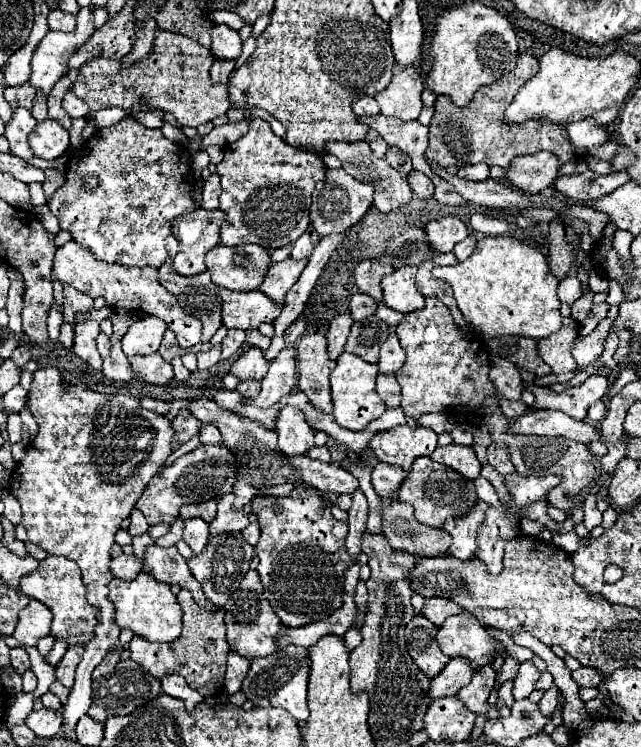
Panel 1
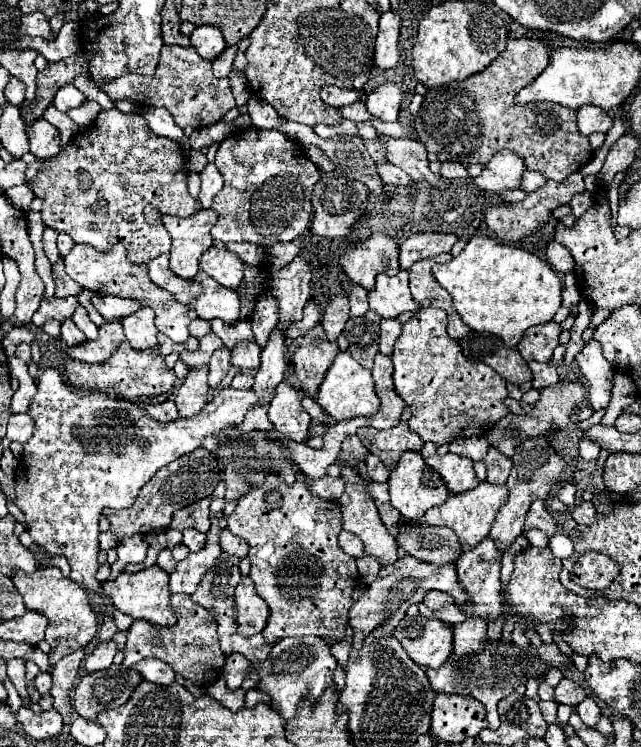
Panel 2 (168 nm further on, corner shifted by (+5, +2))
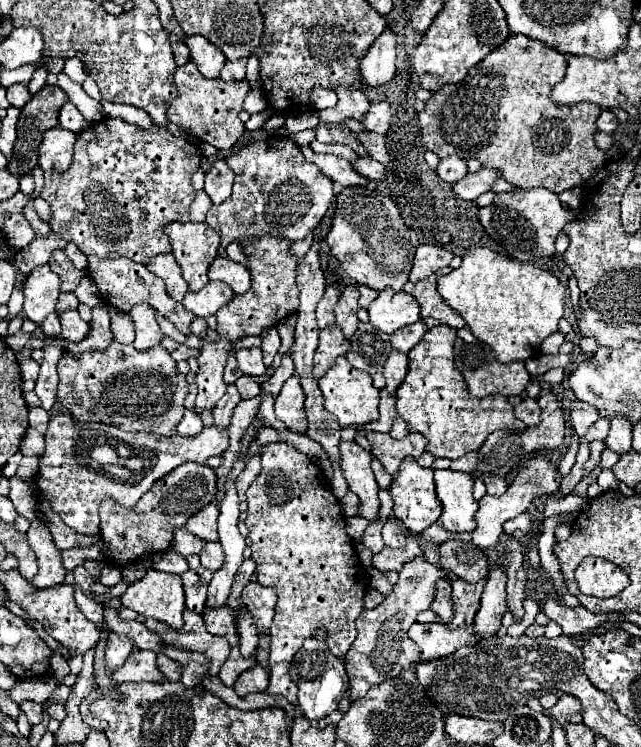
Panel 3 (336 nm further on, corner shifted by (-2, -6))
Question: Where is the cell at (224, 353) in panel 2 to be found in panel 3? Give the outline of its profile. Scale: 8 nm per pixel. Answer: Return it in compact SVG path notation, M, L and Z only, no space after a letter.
M227 384L225 396L223 396L223 398L217 402L217 406L213 408L213 418L215 418L215 424L217 424L217 426L221 426L221 428L229 426L231 416L233 416L233 408L239 404L239 400L241 400L241 396L239 396L235 384Z

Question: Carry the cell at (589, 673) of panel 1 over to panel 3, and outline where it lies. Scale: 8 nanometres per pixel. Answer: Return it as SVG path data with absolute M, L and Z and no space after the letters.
M563 694L559 698L559 702L549 712L563 726L569 724L569 722L581 722L581 718L583 718L581 716L581 704L579 704L579 700L575 700L573 696L567 696L567 694Z

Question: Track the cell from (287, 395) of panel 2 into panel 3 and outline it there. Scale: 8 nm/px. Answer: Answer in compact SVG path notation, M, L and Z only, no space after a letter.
M293 374L281 388L277 400L275 400L275 416L277 420L285 422L287 430L295 434L305 434L307 432L307 416L305 416L305 394L299 384L299 376Z

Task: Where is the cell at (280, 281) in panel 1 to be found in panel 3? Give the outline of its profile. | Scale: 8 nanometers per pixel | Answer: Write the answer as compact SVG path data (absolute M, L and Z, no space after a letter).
M265 328L261 332L261 350L263 350L263 360L269 366L273 362L273 356L279 352L281 346L281 338L277 328Z

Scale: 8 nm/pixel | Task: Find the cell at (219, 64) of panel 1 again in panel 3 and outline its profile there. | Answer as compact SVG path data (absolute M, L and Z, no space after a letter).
M237 60L237 62L225 62L223 70L221 70L221 78L227 80L243 80L245 78L245 64L247 60Z

